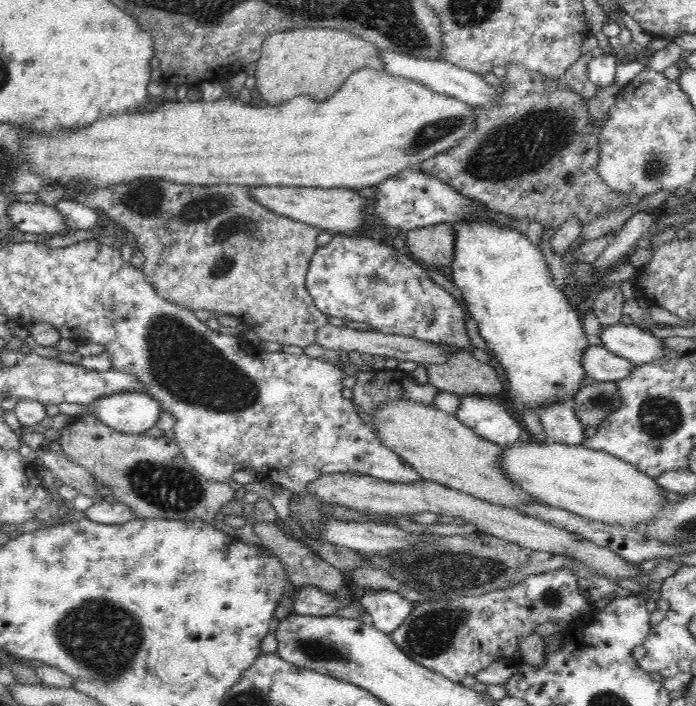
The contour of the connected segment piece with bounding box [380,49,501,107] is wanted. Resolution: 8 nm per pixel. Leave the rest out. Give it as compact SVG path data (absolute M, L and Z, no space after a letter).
M380 49L380 57L383 60L384 68L388 74L409 78L420 82L424 86L431 88L438 94L445 94L452 98L457 98L470 105L484 105L486 107L495 105L501 101L499 92L495 89L495 83L488 84L478 73L461 69L455 64L446 62L442 59L416 59L391 52L390 50Z

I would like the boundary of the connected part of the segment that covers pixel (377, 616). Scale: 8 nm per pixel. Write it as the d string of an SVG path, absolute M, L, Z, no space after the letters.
M390 589L366 592L357 602L367 611L368 621L389 635L408 618L415 604L403 592Z

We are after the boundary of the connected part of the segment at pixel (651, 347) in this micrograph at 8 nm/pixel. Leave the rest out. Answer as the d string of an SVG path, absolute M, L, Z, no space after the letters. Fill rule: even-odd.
M632 323L601 325L600 338L601 344L610 352L636 365L663 359L669 355L678 355L672 350L668 351L662 339L654 337L651 332L642 331Z

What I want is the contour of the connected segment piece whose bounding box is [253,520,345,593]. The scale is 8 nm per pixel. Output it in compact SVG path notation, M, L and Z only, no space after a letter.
M255 520L253 527L256 535L263 541L263 546L281 560L292 586L299 588L302 585L314 585L327 593L335 593L344 587L344 575L341 573L341 569L328 564L298 538L286 537L286 534L275 522L266 523Z

